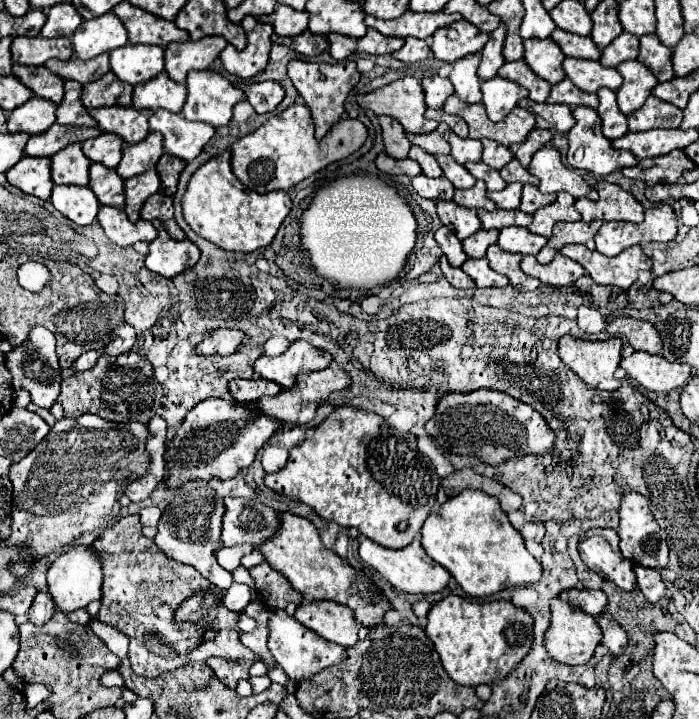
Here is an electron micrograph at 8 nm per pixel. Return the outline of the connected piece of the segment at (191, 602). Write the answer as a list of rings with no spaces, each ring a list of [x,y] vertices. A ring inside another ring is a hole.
[[[196,593],[188,601],[180,605],[176,611],[176,621],[192,621],[208,631],[216,631],[222,627],[236,627],[238,613],[228,611],[212,593]]]

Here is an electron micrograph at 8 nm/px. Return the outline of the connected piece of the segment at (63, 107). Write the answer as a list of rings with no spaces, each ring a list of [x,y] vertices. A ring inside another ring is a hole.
[[[64,81],[64,99],[58,105],[56,117],[60,125],[74,125],[74,127],[96,127],[96,121],[88,115],[86,107],[80,101],[82,85],[76,81]]]

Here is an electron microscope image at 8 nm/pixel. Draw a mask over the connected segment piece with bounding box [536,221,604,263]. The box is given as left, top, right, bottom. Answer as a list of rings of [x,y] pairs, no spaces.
[[[584,221],[556,223],[552,237],[542,247],[542,251],[536,255],[536,261],[538,263],[550,263],[554,259],[554,255],[564,245],[568,245],[568,243],[582,243],[582,245],[586,245],[592,251],[594,249],[594,235],[602,227],[602,223],[604,221],[592,221],[592,223],[584,223]]]

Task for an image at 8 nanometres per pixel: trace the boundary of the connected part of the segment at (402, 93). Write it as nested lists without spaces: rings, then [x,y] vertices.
[[[402,77],[372,93],[360,95],[358,105],[374,111],[376,115],[394,117],[406,133],[428,131],[428,121],[424,119],[424,91],[420,81],[414,77]]]

